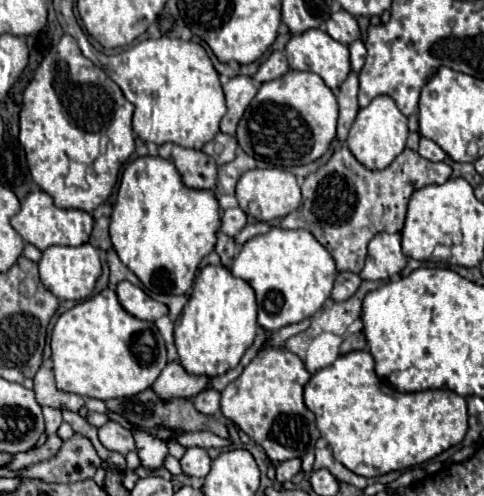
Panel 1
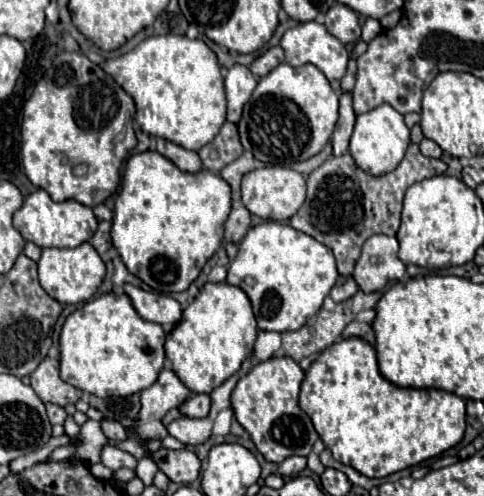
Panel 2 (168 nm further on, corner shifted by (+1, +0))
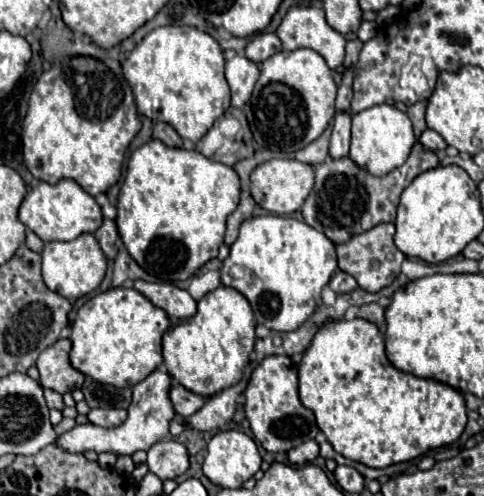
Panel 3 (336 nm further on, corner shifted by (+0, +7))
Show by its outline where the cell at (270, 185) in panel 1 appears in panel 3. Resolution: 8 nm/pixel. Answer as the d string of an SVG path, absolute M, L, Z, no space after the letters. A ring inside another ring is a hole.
M270 159L258 165L250 175L250 193L254 201L270 213L290 215L302 207L314 187L314 167L296 159Z

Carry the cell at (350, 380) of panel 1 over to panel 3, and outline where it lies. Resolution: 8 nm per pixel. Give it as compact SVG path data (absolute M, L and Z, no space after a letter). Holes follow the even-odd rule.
M366 319L326 321L312 337L302 361L298 363L300 401L314 411L320 431L326 435L336 453L368 467L388 467L402 461L412 461L424 453L454 443L466 427L464 395L436 379L420 379L412 373L396 369L384 351L384 335Z

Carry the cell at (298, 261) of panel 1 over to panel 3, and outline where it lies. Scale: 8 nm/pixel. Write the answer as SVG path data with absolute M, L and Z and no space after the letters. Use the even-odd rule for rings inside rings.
M260 215L250 217L240 225L240 235L230 247L230 255L222 261L220 279L224 287L236 289L248 299L254 317L260 325L272 331L296 331L318 307L320 291L336 273L336 269L336 247L324 233L312 229L310 225L294 217Z

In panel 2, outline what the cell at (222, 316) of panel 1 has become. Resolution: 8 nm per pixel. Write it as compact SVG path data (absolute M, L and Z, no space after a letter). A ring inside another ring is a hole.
M207 282L199 290L195 300L183 310L181 322L167 336L165 352L167 352L167 358L173 362L175 374L191 392L209 394L241 368L241 362L253 352L255 338L257 338L257 322L255 322L251 300L247 298L247 294L239 286L233 286L229 282Z

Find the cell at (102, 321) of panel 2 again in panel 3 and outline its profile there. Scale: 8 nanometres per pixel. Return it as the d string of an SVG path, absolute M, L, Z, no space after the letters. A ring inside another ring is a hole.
M116 287L92 297L86 305L80 307L74 323L72 323L72 351L70 363L74 369L90 375L96 381L104 381L116 387L134 387L144 377L148 377L162 363L162 335L170 327L168 315L164 309L152 305L140 291Z

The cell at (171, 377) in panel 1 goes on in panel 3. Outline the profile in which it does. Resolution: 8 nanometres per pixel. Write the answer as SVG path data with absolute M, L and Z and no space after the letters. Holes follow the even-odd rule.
M152 371L144 381L134 385L132 403L128 407L128 419L120 427L104 429L104 427L96 427L92 423L84 423L84 425L76 425L74 429L58 435L54 443L62 451L68 451L68 453L84 453L84 451L104 453L104 451L108 451L108 453L114 453L114 455L132 455L138 449L148 451L154 443L170 437L168 423L174 417L174 407L172 407L172 403L168 399L170 381L172 379L170 379L168 373Z

